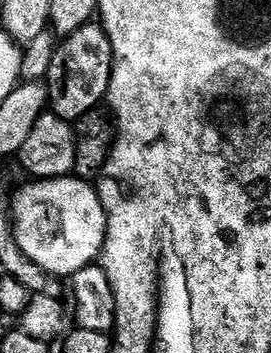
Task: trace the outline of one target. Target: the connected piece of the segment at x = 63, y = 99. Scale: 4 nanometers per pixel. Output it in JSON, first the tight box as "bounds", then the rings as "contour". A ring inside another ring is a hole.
{"bounds":[46,23,112,123],"contour":[[[89,23],[63,38],[46,78],[47,108],[55,117],[74,123],[107,98],[112,78],[112,44],[103,25]]]}

